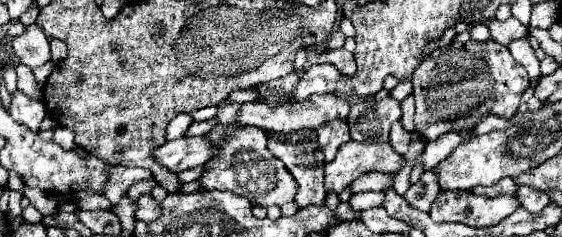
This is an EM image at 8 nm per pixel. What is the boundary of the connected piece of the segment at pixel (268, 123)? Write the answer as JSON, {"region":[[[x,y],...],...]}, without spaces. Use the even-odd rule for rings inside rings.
{"region":[[[314,96],[306,102],[290,102],[290,104],[282,104],[282,106],[268,106],[264,102],[246,102],[240,106],[238,112],[238,124],[242,126],[256,126],[260,130],[274,130],[274,132],[284,132],[284,134],[292,134],[298,130],[316,130],[318,126],[332,122],[332,120],[344,120],[346,114],[350,112],[350,104],[348,100],[340,98],[340,96]]]}

